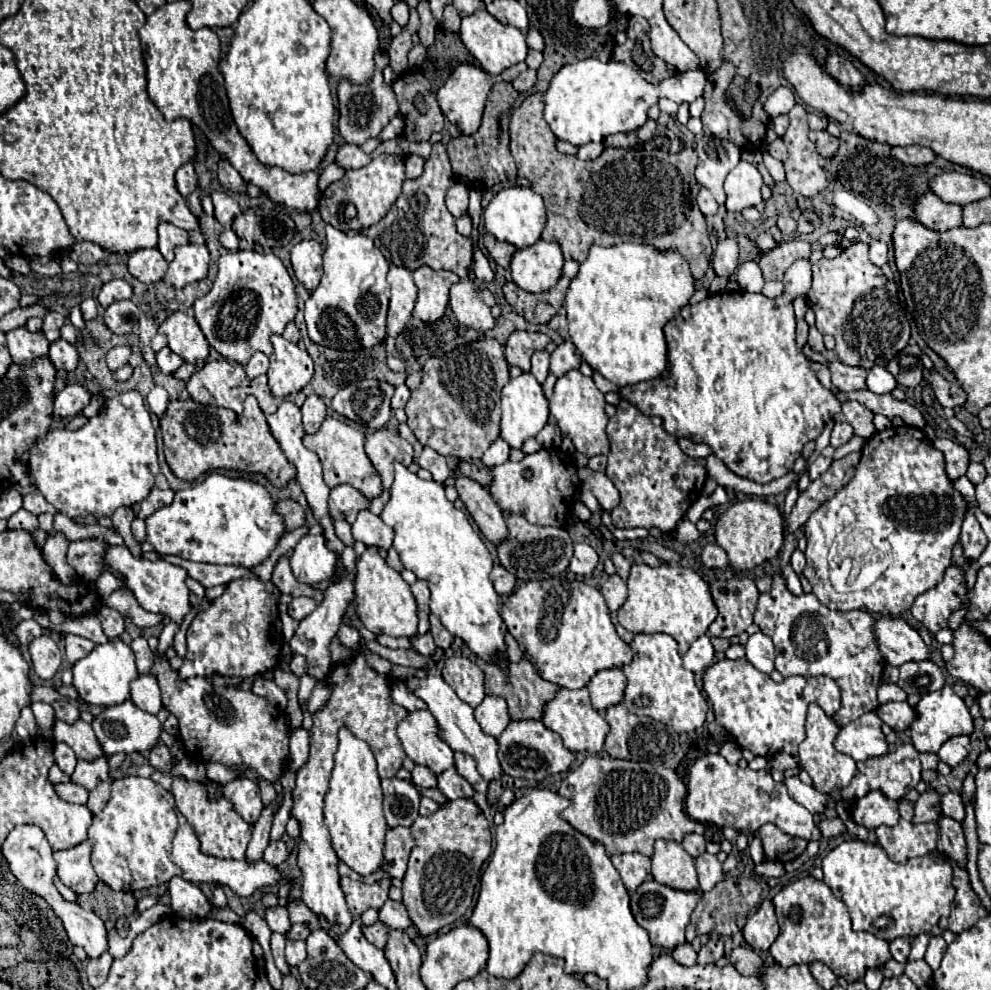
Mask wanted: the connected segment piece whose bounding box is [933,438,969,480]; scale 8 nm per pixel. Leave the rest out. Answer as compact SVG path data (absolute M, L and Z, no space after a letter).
M943 438L935 440L933 446L945 454L945 464L947 464L945 468L947 468L947 476L951 480L957 480L961 474L967 472L967 466L969 466L969 452L967 452L967 448L963 448L957 442L943 440Z

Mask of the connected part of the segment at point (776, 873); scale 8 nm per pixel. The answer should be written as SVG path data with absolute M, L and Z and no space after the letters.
M766 861L758 865L756 864L754 867L754 872L766 878L776 878L784 875L785 869L781 862Z

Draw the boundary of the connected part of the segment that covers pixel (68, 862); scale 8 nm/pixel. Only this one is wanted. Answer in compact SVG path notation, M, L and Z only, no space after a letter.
M83 842L69 850L59 850L53 854L57 862L57 874L65 886L69 886L75 894L93 892L99 878L91 866L91 844Z

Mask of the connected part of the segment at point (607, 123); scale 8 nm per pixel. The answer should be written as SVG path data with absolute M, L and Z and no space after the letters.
M587 58L577 64L563 66L545 94L545 120L553 134L575 146L587 142L601 142L609 134L635 132L647 122L647 110L657 104L659 98L667 97L678 105L691 103L703 94L707 82L703 70L689 70L687 74L675 74L671 80L663 80L658 86L649 84L623 62L599 62Z

